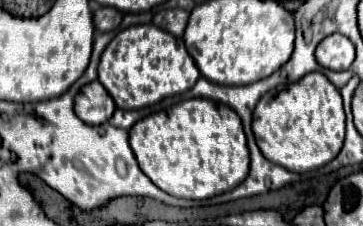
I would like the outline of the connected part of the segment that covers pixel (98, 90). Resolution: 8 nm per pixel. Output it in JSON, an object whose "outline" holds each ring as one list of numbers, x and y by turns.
{"outline":[[91,81,83,85,83,89,75,97,75,113,85,123,101,125,111,119,113,111,115,111,115,103,99,81]]}

